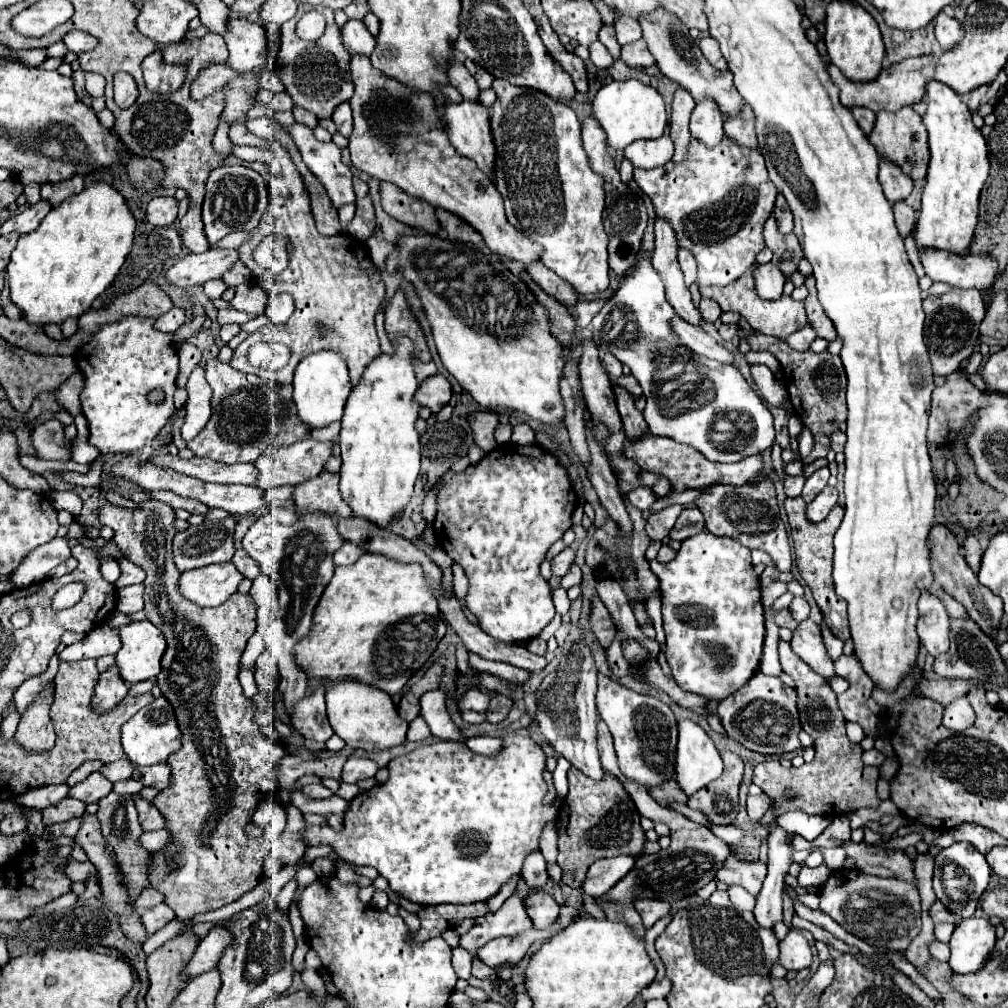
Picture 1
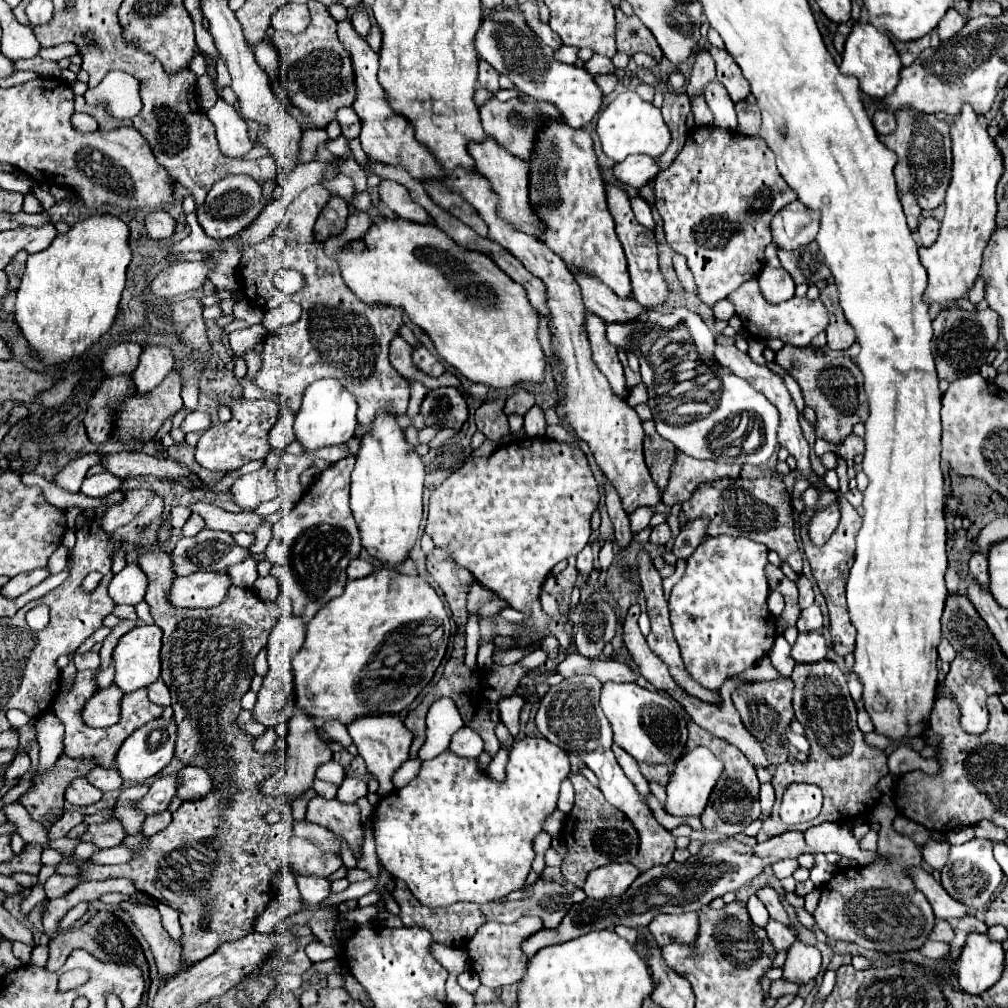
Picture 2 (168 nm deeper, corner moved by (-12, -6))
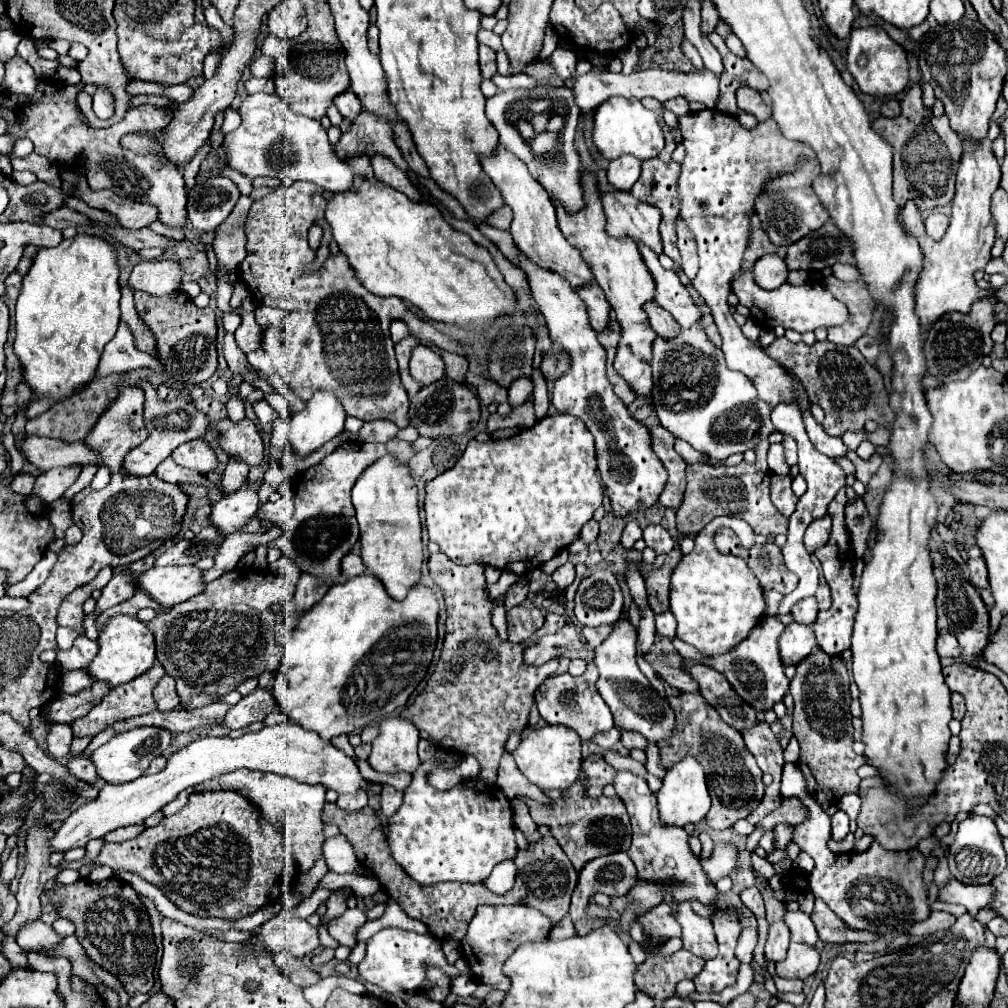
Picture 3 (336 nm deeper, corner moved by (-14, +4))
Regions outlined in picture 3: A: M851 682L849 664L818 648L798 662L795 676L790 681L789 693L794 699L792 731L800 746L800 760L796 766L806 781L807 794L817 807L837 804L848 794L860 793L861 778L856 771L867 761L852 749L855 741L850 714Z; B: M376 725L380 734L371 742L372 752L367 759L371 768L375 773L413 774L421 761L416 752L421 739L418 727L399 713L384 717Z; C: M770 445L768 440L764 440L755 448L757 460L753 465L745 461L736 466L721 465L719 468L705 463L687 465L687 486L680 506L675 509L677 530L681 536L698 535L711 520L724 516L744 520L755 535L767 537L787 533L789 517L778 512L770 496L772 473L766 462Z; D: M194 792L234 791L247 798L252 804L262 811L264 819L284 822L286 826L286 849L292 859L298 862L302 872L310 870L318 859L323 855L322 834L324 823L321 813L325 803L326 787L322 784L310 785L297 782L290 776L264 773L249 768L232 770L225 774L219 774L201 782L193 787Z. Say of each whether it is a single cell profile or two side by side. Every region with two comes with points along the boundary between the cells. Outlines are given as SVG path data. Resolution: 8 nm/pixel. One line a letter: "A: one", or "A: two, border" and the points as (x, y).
A: one
B: one
C: one
D: one

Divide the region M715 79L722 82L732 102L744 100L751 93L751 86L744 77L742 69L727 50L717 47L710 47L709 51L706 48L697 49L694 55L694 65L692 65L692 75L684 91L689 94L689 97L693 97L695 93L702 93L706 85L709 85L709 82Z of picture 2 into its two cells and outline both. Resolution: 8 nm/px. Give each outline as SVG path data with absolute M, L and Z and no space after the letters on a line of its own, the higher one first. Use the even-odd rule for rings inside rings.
M710 47L710 55L715 63L717 80L722 82L732 102L744 100L751 93L751 86L734 58L725 49Z
M706 48L697 49L692 65L692 75L684 91L693 97L695 93L702 93L710 81L717 79L715 63Z

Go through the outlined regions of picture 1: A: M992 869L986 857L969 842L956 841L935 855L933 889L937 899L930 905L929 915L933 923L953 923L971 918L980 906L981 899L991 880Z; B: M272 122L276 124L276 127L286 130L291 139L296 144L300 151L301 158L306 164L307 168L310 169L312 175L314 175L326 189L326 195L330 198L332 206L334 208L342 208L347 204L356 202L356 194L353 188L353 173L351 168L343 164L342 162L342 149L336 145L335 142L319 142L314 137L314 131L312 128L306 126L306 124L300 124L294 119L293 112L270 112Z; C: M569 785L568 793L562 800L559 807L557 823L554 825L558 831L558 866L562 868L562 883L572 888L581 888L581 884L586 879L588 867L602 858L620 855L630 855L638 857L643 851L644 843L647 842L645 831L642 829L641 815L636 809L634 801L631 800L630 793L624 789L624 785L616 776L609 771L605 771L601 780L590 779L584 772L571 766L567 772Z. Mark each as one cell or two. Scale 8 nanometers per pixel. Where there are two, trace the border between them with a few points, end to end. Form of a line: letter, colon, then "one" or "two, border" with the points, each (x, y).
A: two, border (937, 898), (948, 910), (959, 920)
B: one
C: one

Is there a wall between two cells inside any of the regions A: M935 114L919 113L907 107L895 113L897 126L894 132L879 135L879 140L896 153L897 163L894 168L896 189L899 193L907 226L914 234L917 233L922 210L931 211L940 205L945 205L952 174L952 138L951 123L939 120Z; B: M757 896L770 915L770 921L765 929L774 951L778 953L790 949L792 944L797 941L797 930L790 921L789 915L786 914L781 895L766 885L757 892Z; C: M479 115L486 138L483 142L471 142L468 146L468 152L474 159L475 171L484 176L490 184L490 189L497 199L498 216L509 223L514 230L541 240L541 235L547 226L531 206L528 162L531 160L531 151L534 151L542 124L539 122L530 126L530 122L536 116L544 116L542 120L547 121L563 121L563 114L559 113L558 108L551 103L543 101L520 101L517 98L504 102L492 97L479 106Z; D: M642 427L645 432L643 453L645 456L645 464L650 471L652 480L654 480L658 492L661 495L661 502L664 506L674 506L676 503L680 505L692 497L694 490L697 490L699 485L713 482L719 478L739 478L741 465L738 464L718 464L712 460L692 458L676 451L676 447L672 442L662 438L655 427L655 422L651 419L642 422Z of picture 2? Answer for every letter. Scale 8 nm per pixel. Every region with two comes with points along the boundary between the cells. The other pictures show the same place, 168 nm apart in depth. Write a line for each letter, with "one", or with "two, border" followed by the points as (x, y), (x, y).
A: two, border (899, 193), (911, 192), (922, 209)
B: two, border (770, 919), (776, 919), (784, 923), (795, 935)
C: two, border (486, 137), (493, 138), (506, 150), (527, 163)
D: two, border (677, 451), (670, 473), (662, 495)

